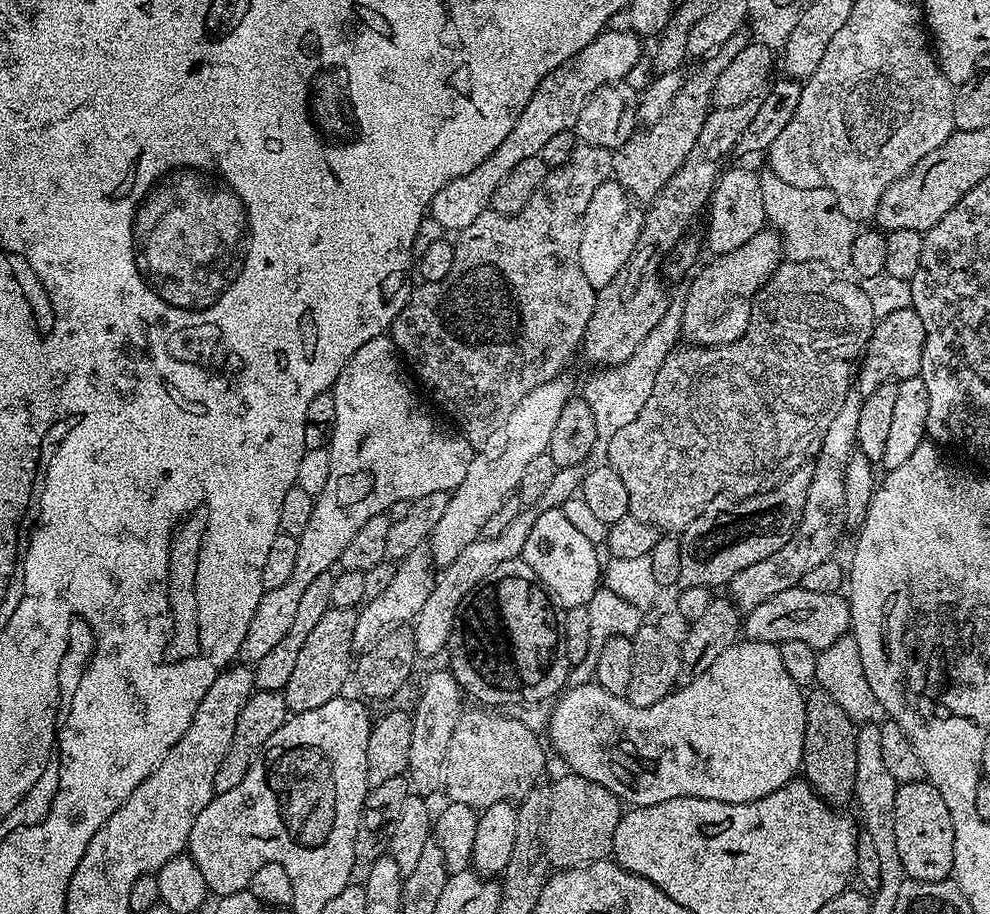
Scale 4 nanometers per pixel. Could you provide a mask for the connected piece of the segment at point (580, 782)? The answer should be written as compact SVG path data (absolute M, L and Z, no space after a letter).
M569 774L561 776L551 785L550 830L546 854L553 869L578 868L612 856L614 830L622 815L622 802L606 786L586 778Z

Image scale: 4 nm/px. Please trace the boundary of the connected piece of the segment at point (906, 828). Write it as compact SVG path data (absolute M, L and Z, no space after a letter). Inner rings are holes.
M927 779L918 782L910 782L909 784L899 785L894 794L894 842L898 842L898 858L902 858L902 866L904 867L905 877L913 880L947 880L953 875L956 866L956 855L954 854L954 822L950 822L950 810L946 810L946 802L942 799L942 794L938 794L938 790L933 784L929 784Z

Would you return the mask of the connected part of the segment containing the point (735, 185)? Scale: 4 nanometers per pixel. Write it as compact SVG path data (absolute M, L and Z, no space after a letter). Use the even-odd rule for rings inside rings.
M725 167L716 185L712 191L712 196L708 199L708 207L706 209L706 217L708 216L708 244L706 240L706 248L712 251L713 257L725 256L734 250L738 250L738 246L746 246L746 242L750 242L750 238L754 238L754 234L765 231L768 215L766 214L766 206L762 202L762 182L759 175L748 168L731 168Z

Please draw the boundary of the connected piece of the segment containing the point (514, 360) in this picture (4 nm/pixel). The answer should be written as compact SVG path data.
M577 143L568 161L549 171L544 179L543 190L536 192L534 198L530 198L530 202L526 202L526 206L522 206L518 214L503 216L491 210L478 214L478 218L474 218L474 222L470 222L470 226L463 228L455 237L456 253L454 266L450 266L450 274L446 274L444 280L429 284L421 283L420 288L413 287L409 291L406 306L402 306L402 310L394 318L390 335L392 341L396 343L396 351L400 353L418 384L420 379L419 387L432 395L433 402L457 424L455 427L459 435L466 437L473 446L484 444L486 438L490 438L490 434L494 434L494 430L498 430L498 426L502 426L502 422L506 422L506 418L514 414L514 406L518 406L518 402L522 402L522 398L526 398L530 390L561 375L565 371L564 364L571 360L575 352L577 355L578 349L584 343L588 323L594 314L597 289L592 288L590 282L586 282L586 274L582 274L582 222L586 206L590 206L590 198L594 198L594 190L598 190L602 182L613 179L612 154L611 148Z

